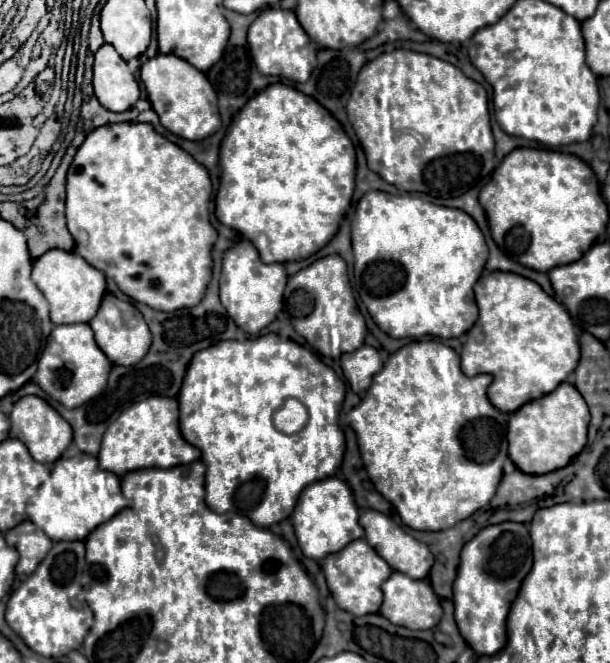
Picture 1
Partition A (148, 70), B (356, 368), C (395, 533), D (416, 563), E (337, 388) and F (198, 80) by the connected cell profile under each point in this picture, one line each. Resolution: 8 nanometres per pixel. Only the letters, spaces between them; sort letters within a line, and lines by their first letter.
A F
B
C D
E

